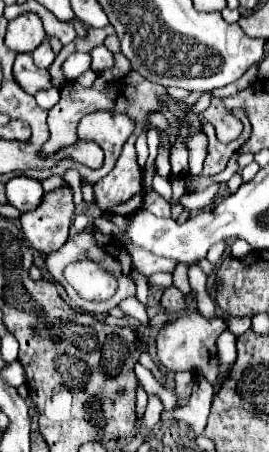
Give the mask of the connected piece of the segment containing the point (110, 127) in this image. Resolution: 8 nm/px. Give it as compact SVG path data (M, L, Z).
M96 111L88 114L84 116L78 124L78 137L79 139L93 141L100 145L105 156L105 164L103 164L103 168L99 168L99 170L89 170L89 168L85 168L85 166L81 166L81 164L78 164L73 160L64 159L52 169L31 169L22 174L37 180L42 180L52 174L63 175L65 171L75 169L79 172L81 180L87 180L89 184L95 184L97 180L101 180L103 176L107 176L107 174L113 170L113 166L115 166L115 162L117 162L117 158L119 158L119 152L121 152L121 144L123 144L123 142L133 134L133 128L135 128L133 120L131 120L129 116L125 116L125 114L113 114L113 112L109 111Z

